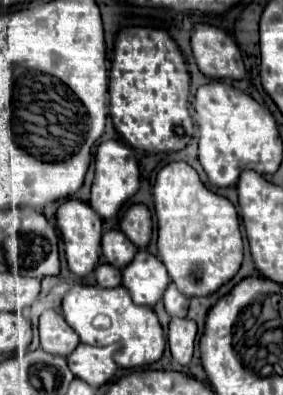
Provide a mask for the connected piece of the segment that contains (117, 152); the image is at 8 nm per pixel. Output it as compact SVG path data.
M121 141L101 143L95 155L95 181L91 187L89 205L97 211L101 219L111 219L127 203L127 199L137 193L137 189L139 189L139 165L133 149Z

